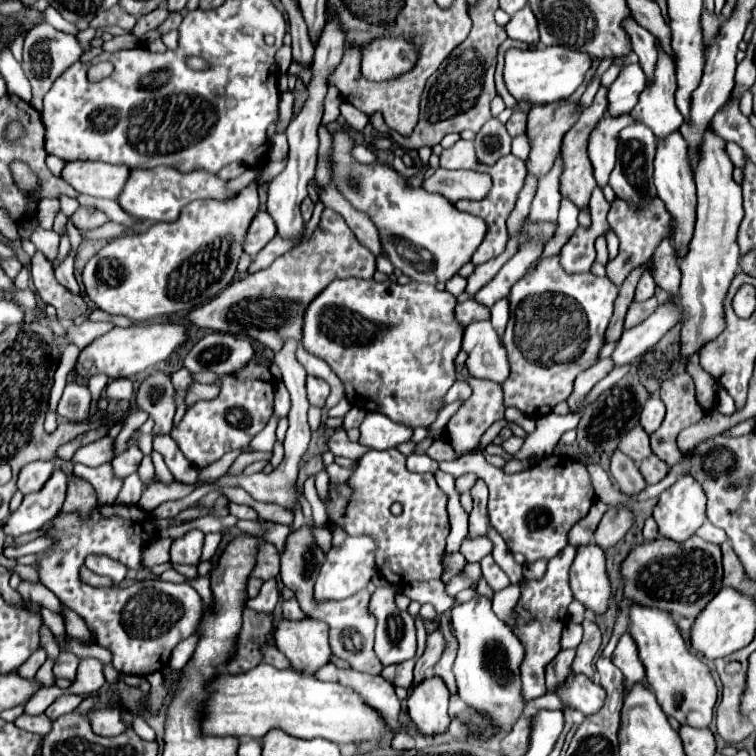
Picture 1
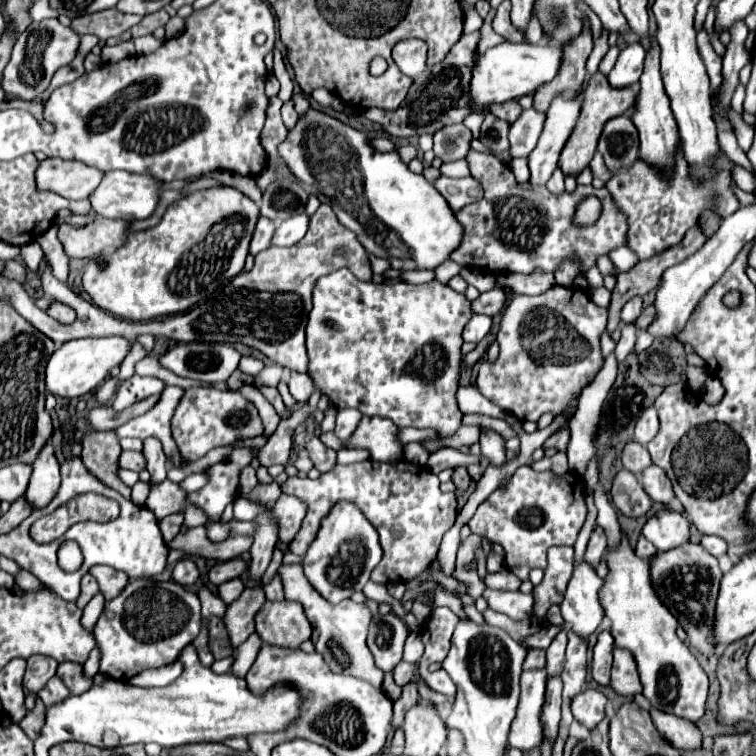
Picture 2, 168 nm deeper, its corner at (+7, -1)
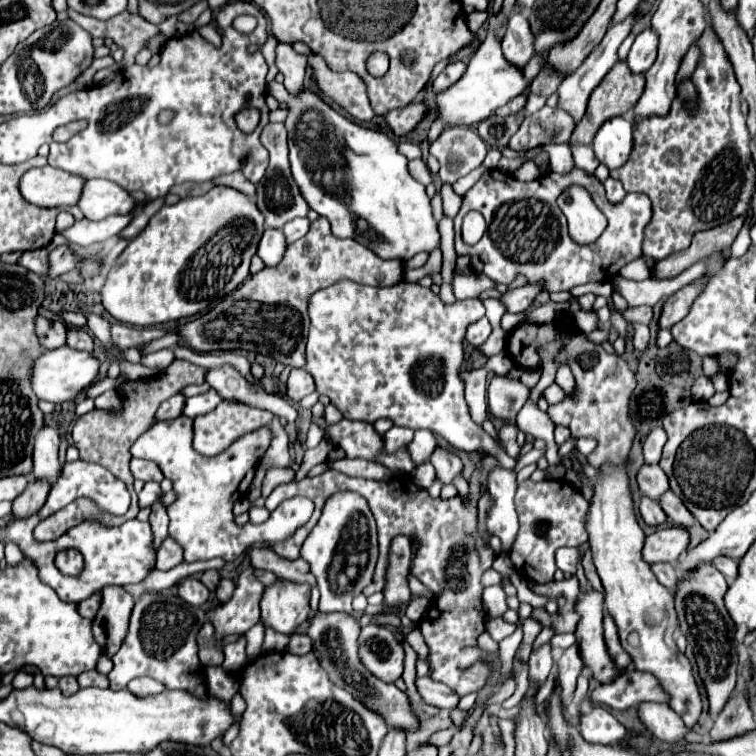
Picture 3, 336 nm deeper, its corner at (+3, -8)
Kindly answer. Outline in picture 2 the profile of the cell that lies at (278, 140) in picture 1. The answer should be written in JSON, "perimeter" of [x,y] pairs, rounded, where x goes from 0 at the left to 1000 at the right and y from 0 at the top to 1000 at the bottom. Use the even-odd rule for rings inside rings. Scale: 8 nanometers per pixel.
{"perimeter":[[[409,143],[401,153],[396,153],[393,167],[382,172],[380,185],[369,193],[369,204],[382,220],[385,230],[406,249],[406,254],[419,259],[425,270],[438,272],[446,283],[446,291],[470,307],[483,331],[493,339],[515,344],[520,354],[578,354],[586,344],[594,341],[612,315],[612,302],[599,286],[594,270],[589,270],[589,262],[560,235],[560,230],[546,230],[538,217],[530,214],[528,201],[496,198],[485,177],[448,161],[425,146]]]}

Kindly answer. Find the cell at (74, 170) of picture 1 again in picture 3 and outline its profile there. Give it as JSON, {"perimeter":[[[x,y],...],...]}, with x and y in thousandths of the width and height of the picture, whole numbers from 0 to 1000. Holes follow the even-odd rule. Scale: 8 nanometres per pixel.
{"perimeter":[[[60,218],[54,224],[38,224],[30,234],[28,234],[28,258],[49,274],[91,274],[91,271],[102,271],[107,255],[112,247],[112,237],[102,234],[97,229],[89,229],[83,224],[73,224],[67,218]]]}

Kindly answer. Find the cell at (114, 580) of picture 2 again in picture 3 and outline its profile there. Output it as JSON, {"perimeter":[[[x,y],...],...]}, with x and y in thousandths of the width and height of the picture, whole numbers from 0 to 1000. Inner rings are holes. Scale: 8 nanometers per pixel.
{"perimeter":[[[142,774],[134,784],[136,795],[123,821],[123,840],[126,848],[134,853],[136,864],[142,869],[149,869],[149,864],[155,864],[168,840],[171,813],[179,792],[157,774]]]}

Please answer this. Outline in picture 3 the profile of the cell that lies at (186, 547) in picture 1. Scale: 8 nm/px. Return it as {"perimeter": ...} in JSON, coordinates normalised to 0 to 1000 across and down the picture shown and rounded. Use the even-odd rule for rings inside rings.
{"perimeter":[[[247,763],[237,771],[237,790],[242,795],[250,795],[250,800],[269,800],[276,792],[276,779],[271,779],[271,774],[258,766],[258,763]]]}

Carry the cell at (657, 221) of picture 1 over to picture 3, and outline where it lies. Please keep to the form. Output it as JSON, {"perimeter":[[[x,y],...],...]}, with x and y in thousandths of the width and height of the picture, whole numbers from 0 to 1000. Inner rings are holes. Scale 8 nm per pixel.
{"perimeter":[[[940,38],[930,41],[925,57],[927,57],[930,78],[914,99],[925,120],[925,149],[922,152],[909,149],[903,144],[903,136],[893,131],[885,155],[864,155],[858,165],[840,165],[837,208],[821,224],[808,226],[808,231],[824,242],[827,253],[845,253],[861,263],[864,284],[858,298],[853,300],[851,337],[861,340],[864,345],[874,345],[896,332],[909,329],[914,313],[922,306],[951,300],[983,284],[999,247],[999,224],[991,202],[991,173],[985,165],[985,155],[978,144],[980,118],[970,99],[970,89],[962,78],[962,70],[951,49]]]}

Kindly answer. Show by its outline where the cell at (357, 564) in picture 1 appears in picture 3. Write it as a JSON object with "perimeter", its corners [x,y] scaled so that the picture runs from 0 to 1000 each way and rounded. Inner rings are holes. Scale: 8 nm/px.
{"perimeter":[[[443,652],[435,657],[422,692],[398,724],[398,737],[411,747],[425,782],[422,808],[464,811],[464,795],[493,766],[499,734],[499,697],[485,663],[475,652]]]}

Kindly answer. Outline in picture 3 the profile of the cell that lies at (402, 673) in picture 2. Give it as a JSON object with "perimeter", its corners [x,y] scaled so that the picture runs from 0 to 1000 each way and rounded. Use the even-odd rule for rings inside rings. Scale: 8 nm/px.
{"perimeter":[[[552,896],[549,906],[562,930],[575,933],[581,938],[602,938],[604,935],[607,922],[591,906],[575,903],[570,896]]]}

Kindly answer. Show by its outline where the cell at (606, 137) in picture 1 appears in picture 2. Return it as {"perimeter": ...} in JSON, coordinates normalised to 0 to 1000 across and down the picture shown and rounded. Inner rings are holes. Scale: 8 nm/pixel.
{"perimeter":[[[787,204],[787,209],[782,212],[782,225],[784,225],[784,233],[790,233],[790,235],[795,235],[798,241],[803,241],[811,230],[808,230],[808,225],[803,225],[803,220],[800,220],[800,214],[798,214],[798,209],[795,209],[795,204]]]}

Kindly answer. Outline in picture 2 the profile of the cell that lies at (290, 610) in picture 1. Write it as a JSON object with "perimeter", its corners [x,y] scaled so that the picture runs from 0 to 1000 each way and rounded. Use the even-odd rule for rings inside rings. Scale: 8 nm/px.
{"perimeter":[[[364,759],[364,762],[348,775],[348,780],[351,780],[353,794],[374,794],[374,791],[377,791],[377,788],[374,788],[374,775],[372,775],[372,762],[369,762],[369,759]]]}

